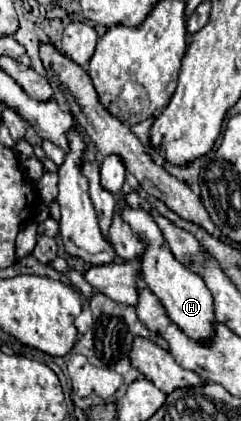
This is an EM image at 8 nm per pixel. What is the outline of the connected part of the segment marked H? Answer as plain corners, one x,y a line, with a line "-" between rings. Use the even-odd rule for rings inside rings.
118,197
118,213
130,225
130,229
136,233
136,237
140,237
140,241
144,241
148,245
148,249
146,249
146,253
142,257
142,279
144,279
144,283
160,299
160,303
164,305
168,317
192,341
208,345
212,341
212,337
214,337
214,325
218,323
218,319
214,315
214,297
212,297
210,289
204,285
204,279
200,275
192,273
190,269
186,269
180,261
176,261
172,257
170,251
166,251
162,247
162,243
164,243
162,231
156,225
154,217
146,209
130,207
130,205
126,205
124,197

